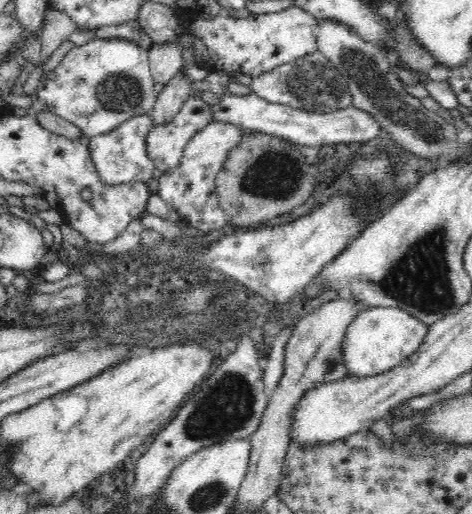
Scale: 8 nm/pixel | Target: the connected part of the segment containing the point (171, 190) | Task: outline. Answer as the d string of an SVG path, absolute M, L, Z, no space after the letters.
M212 121L192 136L185 147L179 167L171 173L163 173L158 180L158 194L169 208L187 218L189 226L201 229L210 236L215 236L216 230L220 228L230 229L225 211L218 201L215 179L223 169L231 148L235 148L239 140L243 140L243 134L242 128L235 124Z

